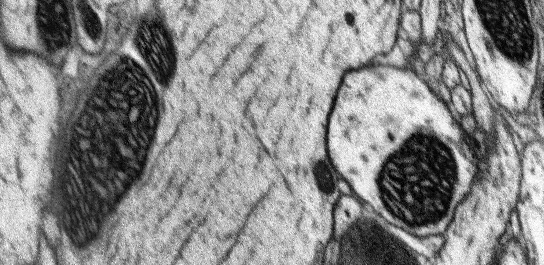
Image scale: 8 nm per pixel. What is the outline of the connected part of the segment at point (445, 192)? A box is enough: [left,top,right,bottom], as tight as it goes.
[330,63,479,237]

